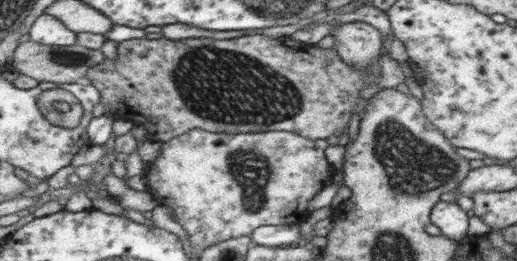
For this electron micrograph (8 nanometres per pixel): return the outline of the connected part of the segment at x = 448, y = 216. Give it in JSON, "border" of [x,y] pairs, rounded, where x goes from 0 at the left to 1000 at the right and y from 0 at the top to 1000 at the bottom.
{"border":[[[853,770],[836,797],[836,858],[845,866],[857,904],[886,923],[903,897],[903,820],[880,789],[880,774]]]}

